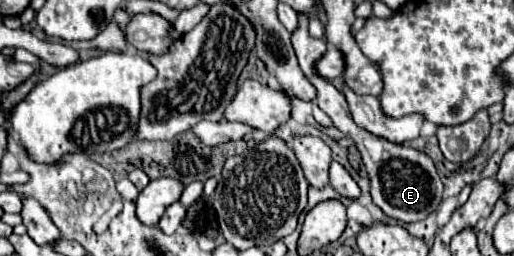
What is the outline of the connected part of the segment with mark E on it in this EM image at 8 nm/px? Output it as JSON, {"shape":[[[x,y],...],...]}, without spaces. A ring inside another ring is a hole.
{"shape":[[[298,16],[300,18],[300,26],[298,30],[292,34],[292,42],[294,42],[294,50],[298,56],[298,64],[304,72],[304,76],[310,80],[310,84],[318,90],[316,96],[316,104],[332,118],[334,126],[344,132],[344,136],[350,136],[360,154],[362,160],[366,164],[368,170],[368,178],[370,178],[370,192],[372,192],[372,200],[374,204],[388,216],[400,222],[418,222],[424,220],[428,214],[432,214],[438,204],[442,202],[442,192],[444,192],[444,184],[436,172],[436,166],[432,162],[432,158],[420,150],[402,146],[402,144],[394,144],[388,142],[380,136],[370,134],[366,128],[356,126],[350,110],[348,110],[348,102],[344,98],[344,94],[326,78],[322,78],[316,72],[316,62],[326,54],[326,42],[324,40],[314,40],[308,34],[308,18],[306,16]]]}

